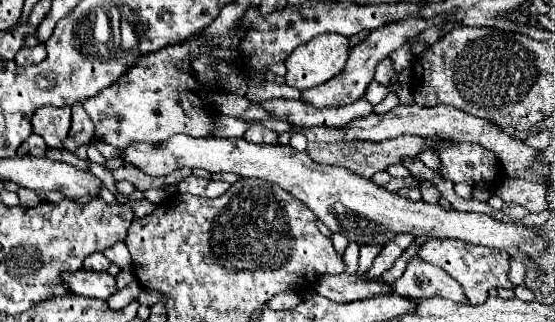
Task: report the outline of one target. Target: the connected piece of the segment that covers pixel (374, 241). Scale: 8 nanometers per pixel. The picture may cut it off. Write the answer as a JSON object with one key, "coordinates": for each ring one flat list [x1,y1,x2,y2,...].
{"coordinates":[[175,135,163,143,135,143,121,151,121,159,127,165,141,169,147,175,161,177,169,175,179,167,199,167,209,173,235,173,241,177,257,177,277,183,281,189,289,191,293,197,303,201,331,231,343,233,349,241,357,245,387,245,397,233,431,235,435,239,455,237,473,245,485,245,495,249,519,247,525,241,533,241,537,229,527,229,515,223,501,223,489,215,479,213,459,213,445,211,441,205,429,205,425,201,413,203,399,197,371,179,365,179,347,169,319,165,309,159,307,153,295,151,293,147,281,145,255,145,239,139,219,139,219,137,187,137]]}

